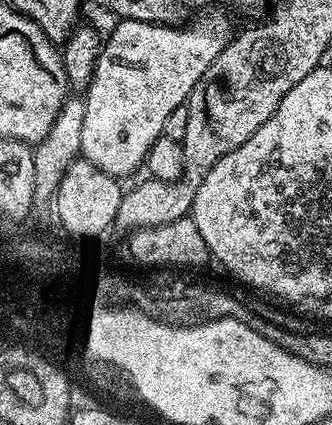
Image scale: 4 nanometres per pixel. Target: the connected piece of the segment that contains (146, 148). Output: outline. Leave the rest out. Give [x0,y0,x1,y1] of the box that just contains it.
[80,16,232,180]

